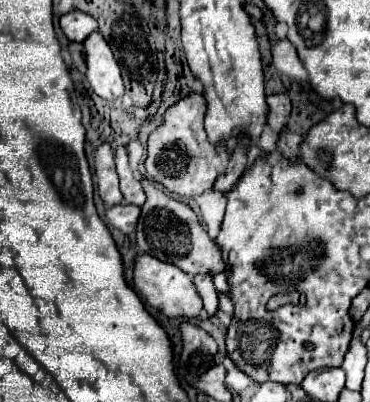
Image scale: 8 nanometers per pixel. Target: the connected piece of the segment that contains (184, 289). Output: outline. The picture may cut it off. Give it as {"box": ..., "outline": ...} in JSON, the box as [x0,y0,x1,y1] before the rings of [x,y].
{"box":[134,255,202,319],"outline":[[[138,255],[136,269],[134,269],[134,285],[136,291],[158,311],[166,317],[182,317],[182,319],[196,319],[202,313],[202,301],[196,293],[194,279],[184,271],[176,269],[170,263],[162,263],[152,255]]]}

